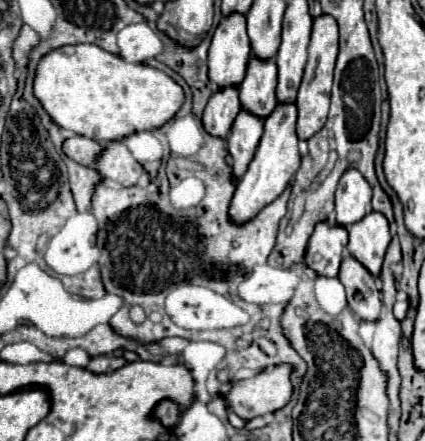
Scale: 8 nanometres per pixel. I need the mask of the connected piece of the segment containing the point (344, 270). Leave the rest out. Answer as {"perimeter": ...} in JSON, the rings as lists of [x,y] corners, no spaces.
{"perimeter":[[[351,256],[341,262],[339,280],[345,286],[347,302],[361,320],[377,320],[381,312],[381,292],[375,278]]]}

